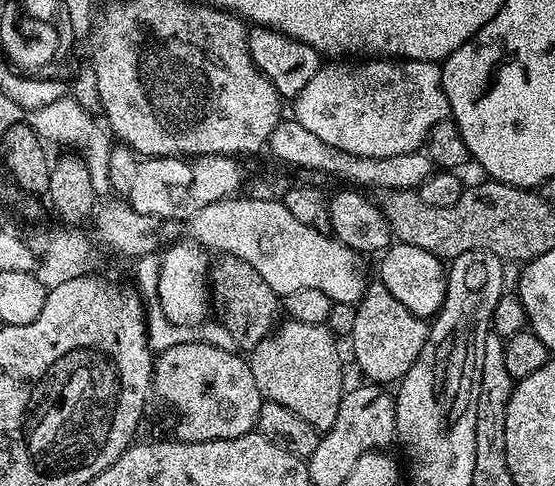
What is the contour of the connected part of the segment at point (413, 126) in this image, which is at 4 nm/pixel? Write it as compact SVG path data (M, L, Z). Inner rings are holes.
M390 57L323 62L316 77L312 77L312 81L308 81L304 89L293 96L292 103L292 119L320 137L325 145L365 158L386 158L417 152L425 144L432 125L447 118L450 113L448 97L442 84L442 68L438 63Z

